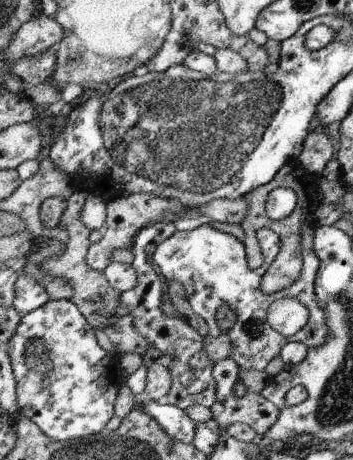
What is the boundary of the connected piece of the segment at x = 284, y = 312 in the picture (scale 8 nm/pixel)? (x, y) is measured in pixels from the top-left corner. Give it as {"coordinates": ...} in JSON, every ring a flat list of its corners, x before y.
{"coordinates":[[293,297,277,299,267,311,268,322,282,336,292,336,309,323,309,308]]}

